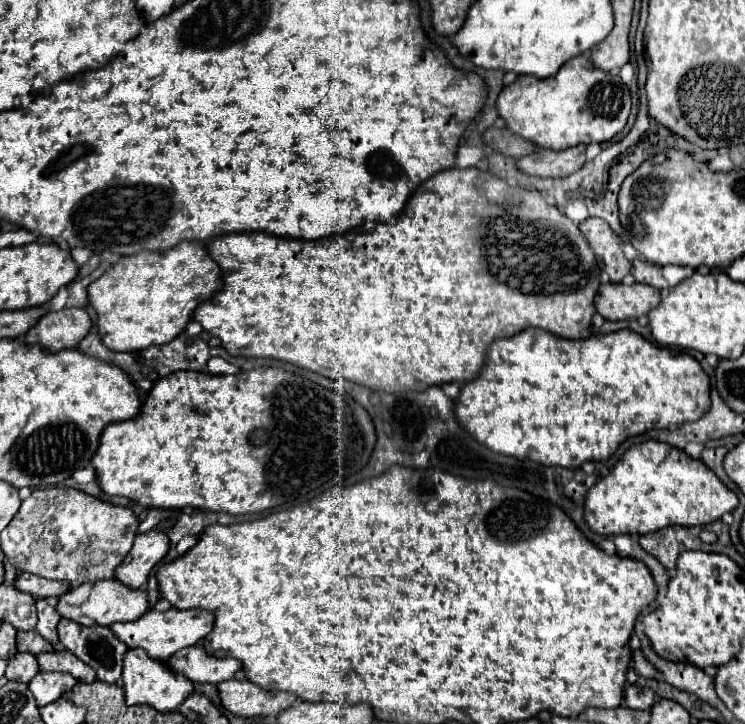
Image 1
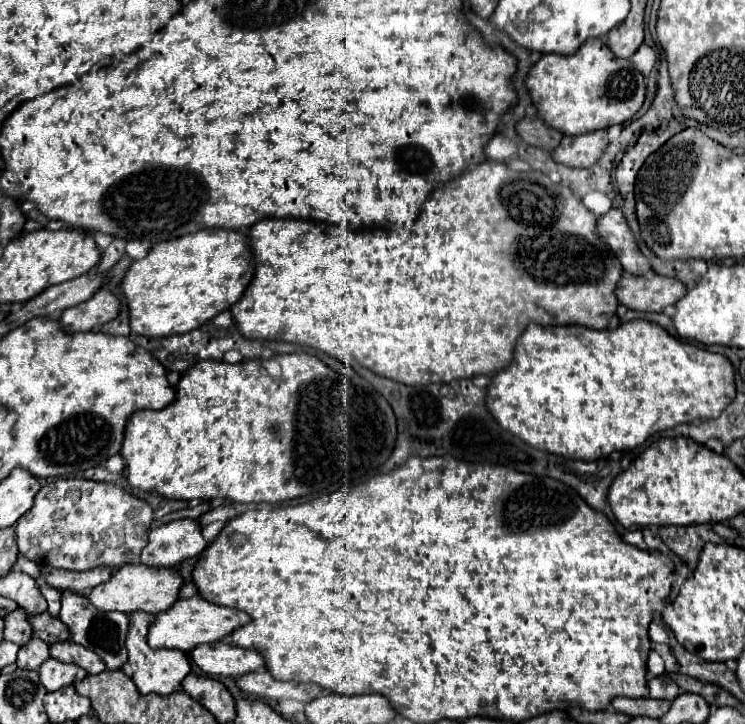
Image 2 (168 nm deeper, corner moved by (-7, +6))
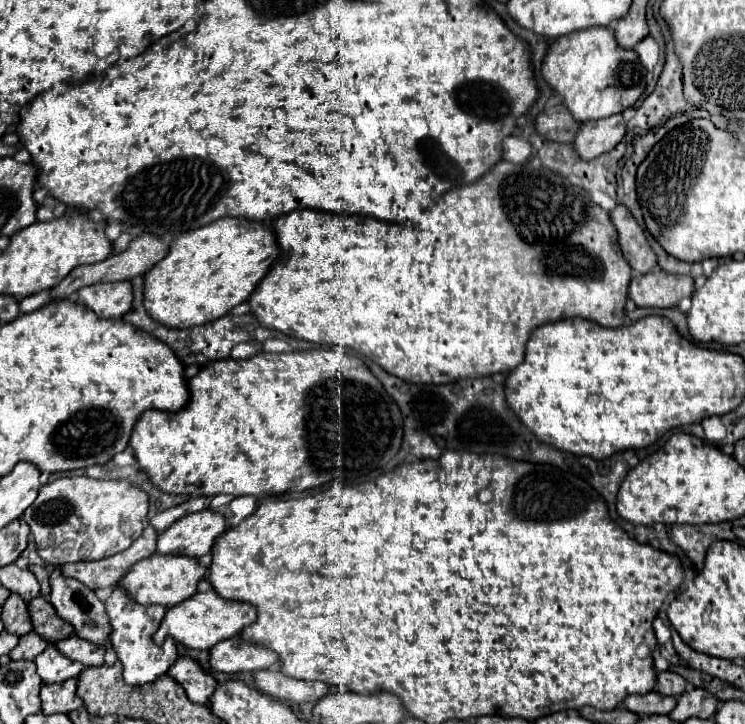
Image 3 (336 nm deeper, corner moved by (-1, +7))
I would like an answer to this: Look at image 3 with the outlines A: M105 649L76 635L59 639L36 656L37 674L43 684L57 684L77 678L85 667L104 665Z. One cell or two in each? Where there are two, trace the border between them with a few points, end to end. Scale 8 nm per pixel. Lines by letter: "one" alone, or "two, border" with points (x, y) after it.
A: two, border (54, 644), (54, 647), (59, 652), (74, 659), (84, 667)

